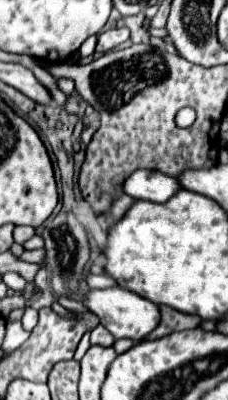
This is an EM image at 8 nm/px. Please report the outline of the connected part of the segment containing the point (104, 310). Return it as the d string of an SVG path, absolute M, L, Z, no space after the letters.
M107 288L107 290L91 290L87 294L87 306L93 314L99 316L101 324L115 336L115 338L131 338L135 342L143 340L157 328L159 322L159 306L153 302L145 302L139 294L133 294L129 290L119 288Z

